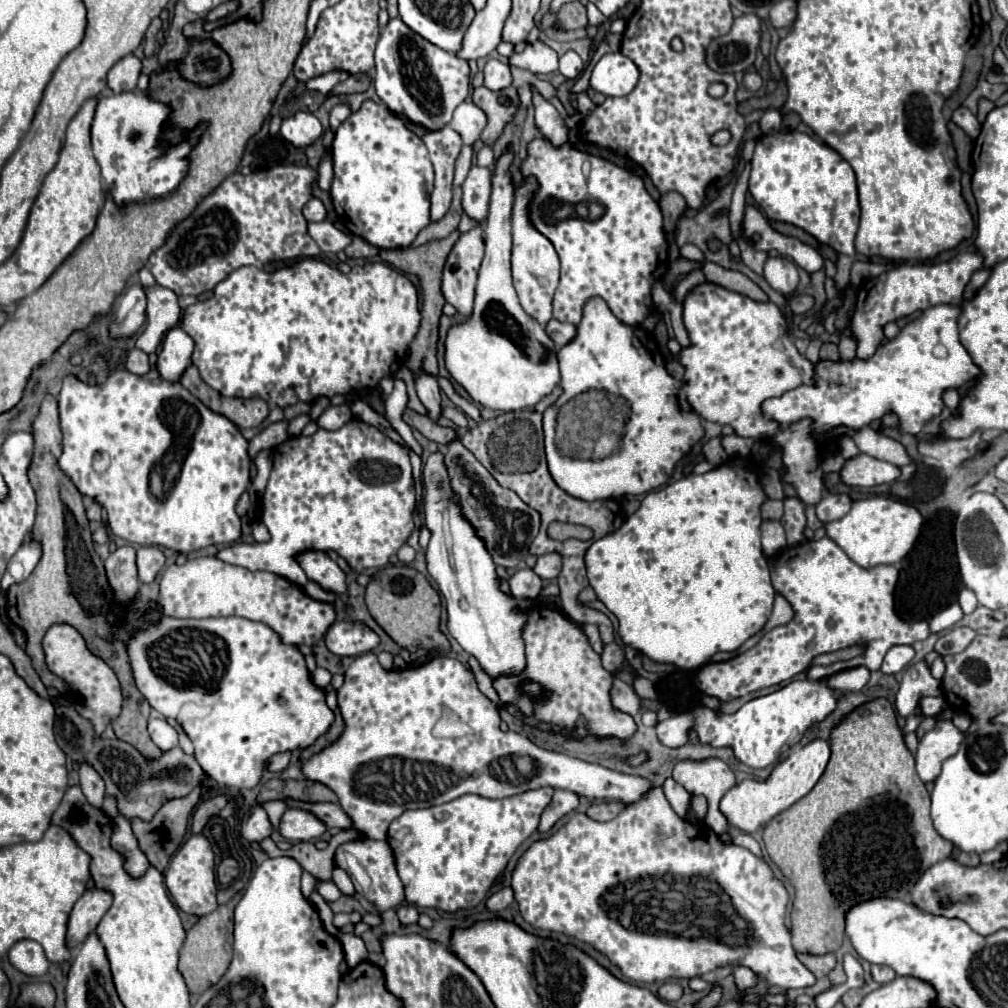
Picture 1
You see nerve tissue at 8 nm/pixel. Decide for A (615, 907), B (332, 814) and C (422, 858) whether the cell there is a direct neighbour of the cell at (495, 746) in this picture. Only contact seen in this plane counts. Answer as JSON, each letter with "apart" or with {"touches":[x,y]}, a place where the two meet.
{"A":{"touches":[640,798]},"B":{"touches":[346,814]},"C":{"touches":[432,806]}}

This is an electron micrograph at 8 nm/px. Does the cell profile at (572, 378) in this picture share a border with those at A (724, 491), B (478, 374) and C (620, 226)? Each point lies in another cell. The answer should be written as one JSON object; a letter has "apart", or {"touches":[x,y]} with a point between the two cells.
{"A":{"touches":[656,489]},"B":{"touches":[558,366]},"C":{"touches":[608,308]}}

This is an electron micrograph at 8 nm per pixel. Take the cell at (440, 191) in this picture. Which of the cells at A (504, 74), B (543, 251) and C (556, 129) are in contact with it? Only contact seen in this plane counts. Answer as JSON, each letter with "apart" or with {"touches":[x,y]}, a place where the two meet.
{"A":"apart","B":"apart","C":"apart"}

